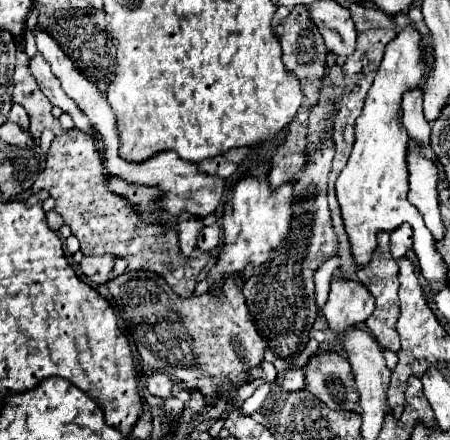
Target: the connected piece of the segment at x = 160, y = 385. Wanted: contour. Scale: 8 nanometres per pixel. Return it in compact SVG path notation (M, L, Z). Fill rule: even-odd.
M153 374L149 380L147 380L147 388L151 390L151 394L159 396L159 398L169 398L173 396L171 394L171 388L173 388L173 380L167 376L167 374Z

